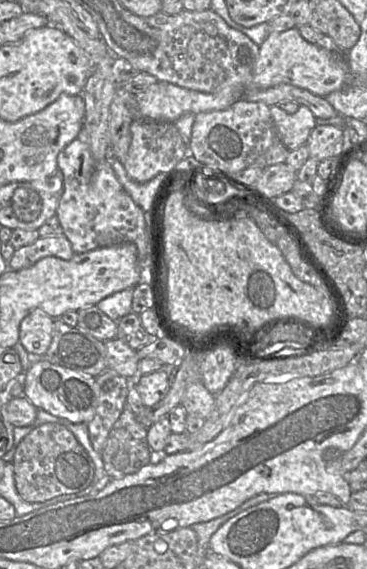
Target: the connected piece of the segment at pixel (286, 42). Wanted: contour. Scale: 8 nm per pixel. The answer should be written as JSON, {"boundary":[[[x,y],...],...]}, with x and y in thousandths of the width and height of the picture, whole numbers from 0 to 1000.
{"boundary":[[[809,47],[771,56],[744,56],[708,79],[687,144],[708,156],[782,148],[888,170],[943,149],[951,128],[943,91],[899,90],[839,74],[820,63]]]}

